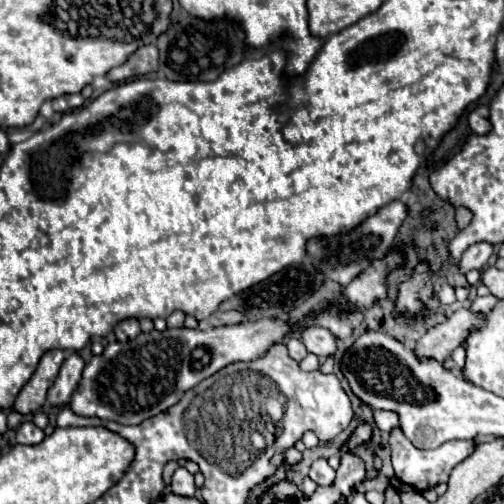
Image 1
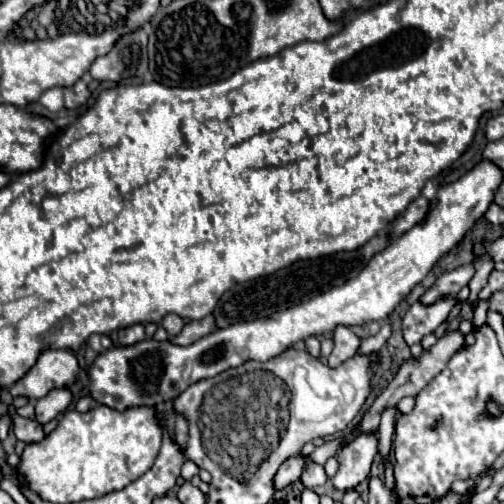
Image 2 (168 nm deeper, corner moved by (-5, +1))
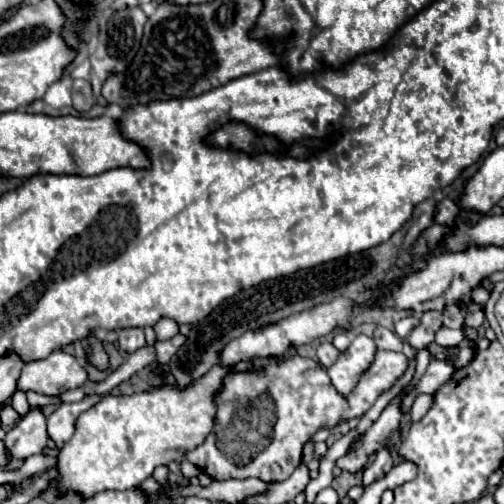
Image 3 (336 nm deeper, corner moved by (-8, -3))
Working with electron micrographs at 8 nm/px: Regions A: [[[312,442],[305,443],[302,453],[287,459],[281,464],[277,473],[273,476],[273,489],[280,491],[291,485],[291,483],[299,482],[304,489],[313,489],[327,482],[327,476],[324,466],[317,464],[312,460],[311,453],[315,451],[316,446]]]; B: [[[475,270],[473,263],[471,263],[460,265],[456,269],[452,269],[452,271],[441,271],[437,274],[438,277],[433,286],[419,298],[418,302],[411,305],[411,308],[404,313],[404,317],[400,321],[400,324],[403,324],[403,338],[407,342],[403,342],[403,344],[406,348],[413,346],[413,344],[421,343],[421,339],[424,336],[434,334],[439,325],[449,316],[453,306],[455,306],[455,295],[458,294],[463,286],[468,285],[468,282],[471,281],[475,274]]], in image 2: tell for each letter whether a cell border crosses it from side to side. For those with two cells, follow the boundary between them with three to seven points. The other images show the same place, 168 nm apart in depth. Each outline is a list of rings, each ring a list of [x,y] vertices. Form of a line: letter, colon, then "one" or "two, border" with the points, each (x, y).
A: two, border (302, 453), (303, 465), (298, 477), (299, 481)
B: two, border (454, 297), (441, 297), (429, 305), (418, 301)

